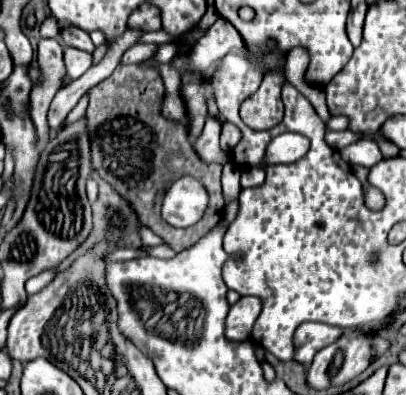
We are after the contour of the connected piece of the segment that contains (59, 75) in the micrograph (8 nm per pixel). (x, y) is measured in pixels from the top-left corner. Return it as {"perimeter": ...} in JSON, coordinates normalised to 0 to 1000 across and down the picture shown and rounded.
{"perimeter":[[[99,101],[91,116],[89,152],[99,167],[99,197],[84,208],[74,233],[74,299],[89,319],[94,359],[108,370],[118,359],[118,309],[113,289],[133,238],[153,223],[153,203],[163,192],[158,152],[153,152],[153,116],[143,101]]]}

